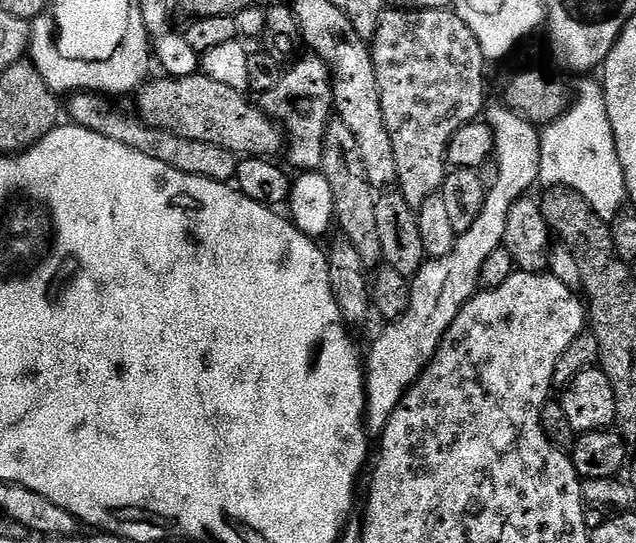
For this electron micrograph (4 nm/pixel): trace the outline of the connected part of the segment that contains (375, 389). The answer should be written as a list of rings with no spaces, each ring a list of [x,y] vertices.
[[[499,104],[485,111],[484,121],[494,134],[494,153],[499,166],[497,183],[486,191],[483,208],[475,223],[454,241],[448,256],[427,258],[410,279],[408,312],[395,322],[386,322],[378,339],[365,355],[366,372],[366,425],[369,433],[381,435],[386,421],[396,412],[400,400],[412,388],[414,381],[426,371],[426,366],[440,348],[452,320],[460,316],[464,304],[479,293],[480,268],[491,252],[503,246],[504,228],[508,225],[508,212],[518,198],[527,197],[533,186],[539,185],[540,144],[539,127],[521,118],[515,110]]]

